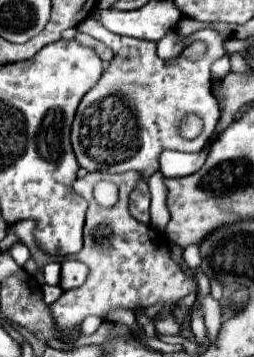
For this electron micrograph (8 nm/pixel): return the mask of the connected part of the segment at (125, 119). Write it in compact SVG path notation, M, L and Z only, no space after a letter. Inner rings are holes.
M93 17L83 21L79 31L103 41L115 51L113 61L103 71L97 85L81 99L75 113L71 143L83 169L101 173L125 173L133 169L149 177L159 171L159 155L165 149L197 153L207 145L219 121L219 105L211 93L209 67L213 59L225 55L223 39L217 31L203 29L203 35L207 35L203 39L207 51L199 61L189 61L185 57L163 61L157 57L157 45L153 41L119 37ZM187 115L197 115L203 121L203 131L195 139L185 139L179 133Z

